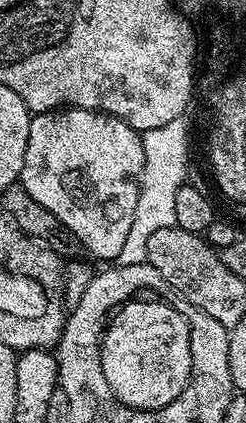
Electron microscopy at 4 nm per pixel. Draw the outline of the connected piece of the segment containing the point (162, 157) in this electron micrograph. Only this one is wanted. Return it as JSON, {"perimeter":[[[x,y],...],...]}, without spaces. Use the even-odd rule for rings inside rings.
{"perimeter":[[[187,117],[170,120],[170,124],[162,124],[162,128],[143,131],[140,143],[144,149],[144,167],[140,173],[140,191],[138,204],[134,207],[134,220],[130,224],[130,233],[126,235],[126,244],[118,251],[114,260],[118,266],[145,264],[146,240],[161,228],[176,225],[174,216],[174,195],[178,188],[185,185],[188,174],[188,121]]]}

